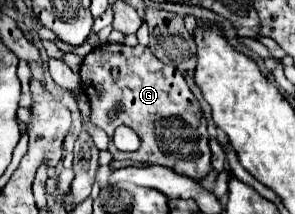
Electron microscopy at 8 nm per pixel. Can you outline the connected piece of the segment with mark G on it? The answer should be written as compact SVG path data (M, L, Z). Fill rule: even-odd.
M105 43L93 49L81 65L81 87L91 103L91 121L101 127L109 137L123 123L129 125L139 137L141 147L135 153L121 153L109 145L109 153L115 161L133 159L147 161L153 165L163 165L173 169L183 177L191 177L201 183L211 171L211 149L207 137L207 121L203 117L201 105L187 87L185 77L175 69L175 65L161 63L147 47L135 45L127 47L121 43ZM119 67L121 77L115 81L111 69ZM115 103L123 103L121 115L111 121L107 109Z

